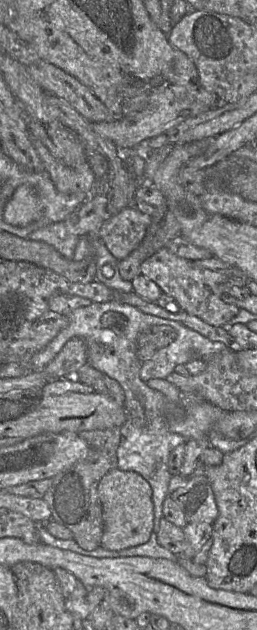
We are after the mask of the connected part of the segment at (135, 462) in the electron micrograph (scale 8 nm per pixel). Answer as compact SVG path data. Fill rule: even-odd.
M119 300L105 303L92 302L89 306L73 310L67 317L69 320L68 325L45 348L32 357L27 366L27 372L42 372L70 339L79 337L84 340L87 348L88 364L116 380L125 393L124 408L127 420L120 427L121 441L117 449L117 468L122 471L134 471L150 484L154 505L154 527L150 539L146 543L121 551L110 551L102 546L94 550L85 550L73 538L69 540L59 539L51 535L46 527L37 526L41 542L62 550L69 550L96 558L142 556L169 559L178 561L191 575L205 577L207 573L206 564L197 564L192 559L179 558L176 554L162 547L157 541L157 532L163 517L163 502L169 495L168 487L172 478L168 469L169 455L179 444L186 443L183 436L169 430L168 420L170 416L181 416L184 412L183 410L177 410L179 408L174 407L161 392L150 388L140 378L142 362L137 357L137 339L138 335L146 328L154 325L171 324L171 320L143 313L138 308ZM108 311L115 311L126 318L125 330L121 334L113 335L112 339L108 339L108 334L105 335L105 339L103 338L104 328L101 324L101 318Z

